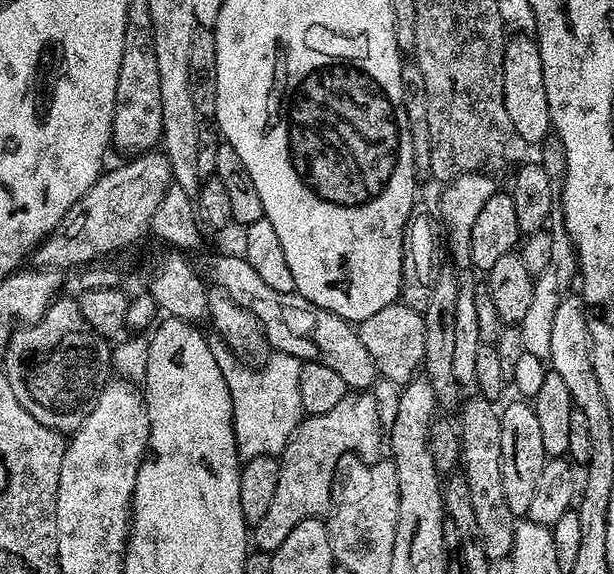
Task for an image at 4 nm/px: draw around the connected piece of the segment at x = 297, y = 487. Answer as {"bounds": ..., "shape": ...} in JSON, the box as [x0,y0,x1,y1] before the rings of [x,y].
{"bounds":[253,392,385,552],"shape":[[[349,392],[329,412],[304,417],[289,444],[278,455],[277,493],[265,516],[253,526],[256,551],[273,552],[289,537],[301,520],[323,518],[333,509],[335,465],[341,456],[355,454],[363,462],[377,462],[385,454],[385,429],[378,418],[378,402],[371,392]]]}

